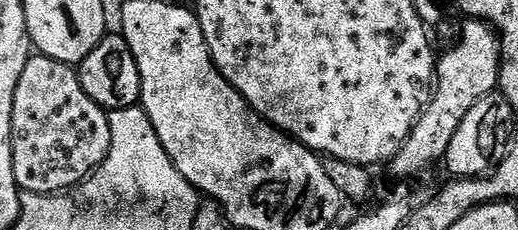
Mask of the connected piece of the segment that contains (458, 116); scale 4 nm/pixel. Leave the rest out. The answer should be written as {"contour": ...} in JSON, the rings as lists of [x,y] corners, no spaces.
{"contour":[[[467,18],[462,22],[459,41],[444,56],[438,57],[430,102],[419,115],[409,138],[405,138],[402,148],[389,161],[395,176],[415,176],[430,164],[438,160],[440,163],[446,157],[449,142],[453,142],[453,134],[457,134],[457,126],[461,126],[465,114],[499,87],[499,37],[494,28],[483,20]]]}

